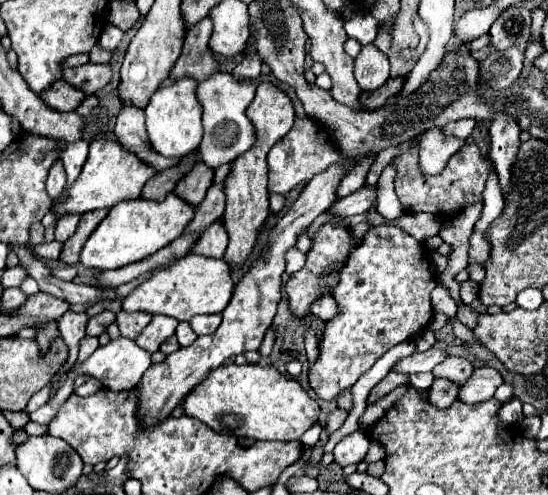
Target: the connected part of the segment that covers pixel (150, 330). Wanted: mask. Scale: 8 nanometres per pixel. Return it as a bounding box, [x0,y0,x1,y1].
[134,316,178,354]

